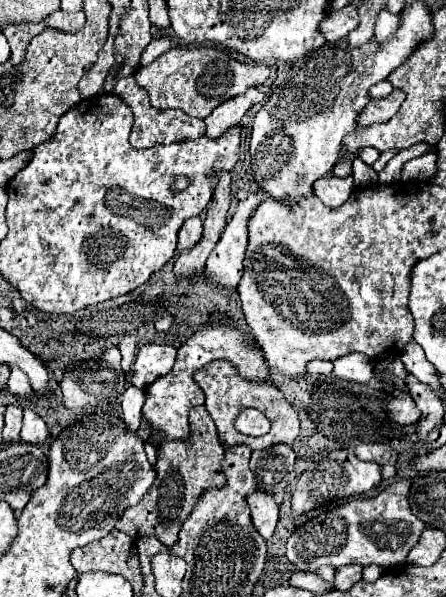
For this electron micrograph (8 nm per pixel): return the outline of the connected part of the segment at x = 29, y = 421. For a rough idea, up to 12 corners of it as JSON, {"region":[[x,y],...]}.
{"region":[[31,409],[23,411],[21,441],[45,445],[49,431]]}

